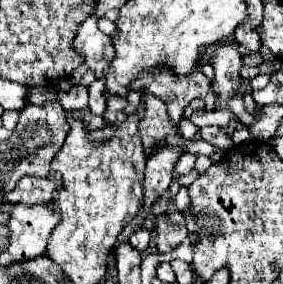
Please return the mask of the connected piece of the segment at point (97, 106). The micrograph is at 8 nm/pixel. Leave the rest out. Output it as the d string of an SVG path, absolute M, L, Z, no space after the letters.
M97 79L89 85L89 109L91 109L93 115L103 115L105 107L107 107L105 83L101 79Z

